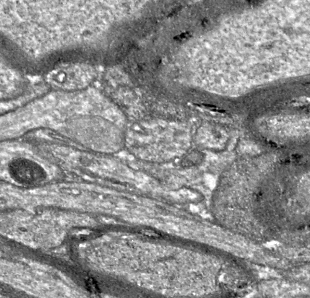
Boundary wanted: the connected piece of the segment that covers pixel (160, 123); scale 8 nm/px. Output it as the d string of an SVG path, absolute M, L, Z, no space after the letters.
M162 117L129 121L125 132L125 149L136 159L146 162L162 163L180 158L193 145L196 122L179 121Z

